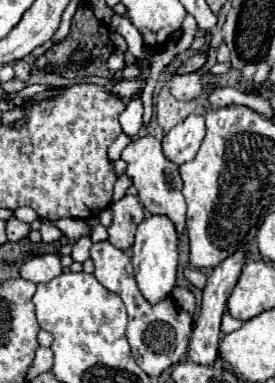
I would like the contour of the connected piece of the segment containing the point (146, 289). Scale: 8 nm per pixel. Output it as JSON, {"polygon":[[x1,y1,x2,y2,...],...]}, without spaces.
{"polygon":[[151,215,141,221,135,233,135,245,133,249,133,267,135,267,135,279,143,293,143,297,149,303,159,303,167,295,171,295,175,287,175,275,177,275,177,261,179,261,179,235,169,217,163,215]]}

